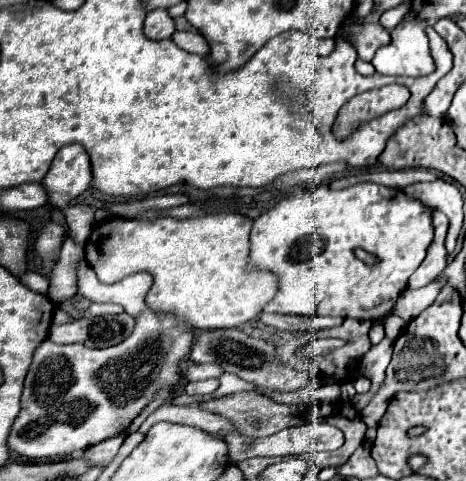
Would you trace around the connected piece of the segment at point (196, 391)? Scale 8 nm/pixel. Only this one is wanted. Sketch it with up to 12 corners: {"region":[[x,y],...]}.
{"region":[[218,378],[188,382],[188,396],[206,396],[216,392]]}

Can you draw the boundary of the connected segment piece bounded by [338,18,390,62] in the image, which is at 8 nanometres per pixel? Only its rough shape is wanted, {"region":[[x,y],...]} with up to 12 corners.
{"region":[[348,18],[338,28],[358,56],[372,60],[390,42],[380,22],[364,24]]}

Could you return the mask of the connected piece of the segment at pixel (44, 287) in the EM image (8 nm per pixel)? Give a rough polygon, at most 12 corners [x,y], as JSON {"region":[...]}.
{"region":[[34,271],[19,280],[38,293],[46,294],[49,280]]}

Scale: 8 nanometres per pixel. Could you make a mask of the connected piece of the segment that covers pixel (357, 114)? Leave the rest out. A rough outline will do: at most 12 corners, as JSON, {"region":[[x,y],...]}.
{"region":[[396,84],[358,94],[340,110],[334,134],[406,104]]}

